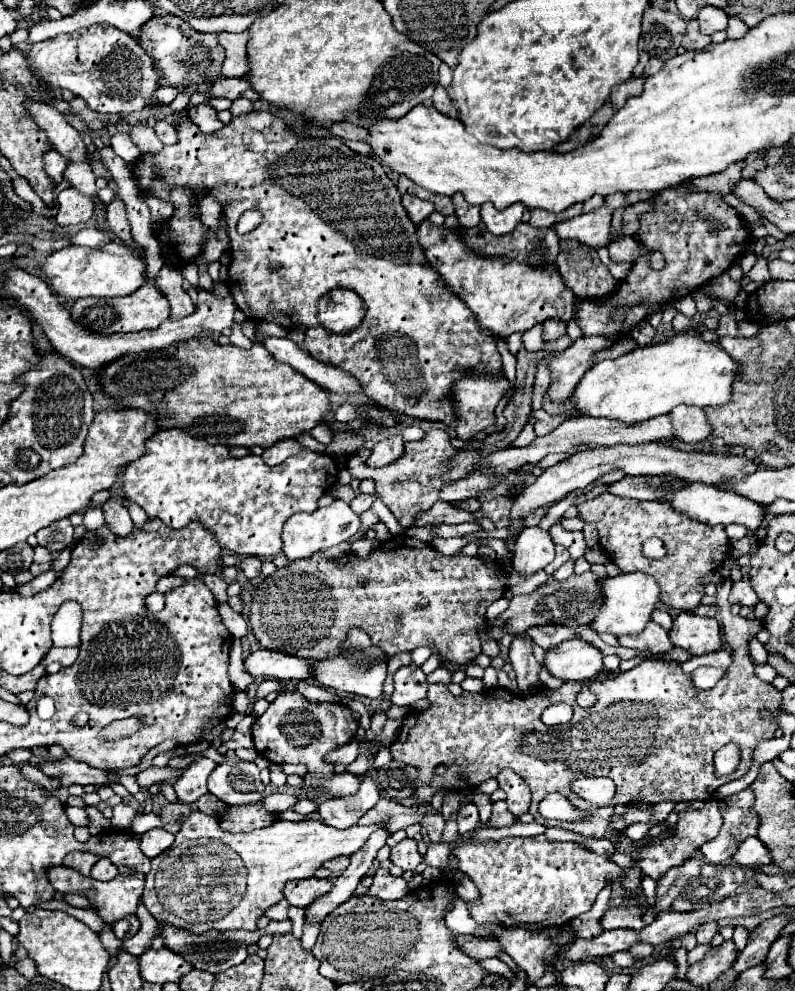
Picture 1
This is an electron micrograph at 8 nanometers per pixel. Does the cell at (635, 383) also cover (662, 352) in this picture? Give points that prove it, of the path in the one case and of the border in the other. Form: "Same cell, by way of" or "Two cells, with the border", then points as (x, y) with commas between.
Same cell, by way of (656, 372)

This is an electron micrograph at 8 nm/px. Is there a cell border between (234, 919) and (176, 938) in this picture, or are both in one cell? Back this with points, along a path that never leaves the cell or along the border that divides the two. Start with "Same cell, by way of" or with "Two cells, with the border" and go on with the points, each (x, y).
Two cells, with the border (160, 924), (173, 925), (174, 928), (184, 929), (194, 934), (203, 934), (207, 931), (224, 933), (225, 931), (236, 930), (250, 932), (258, 930)

